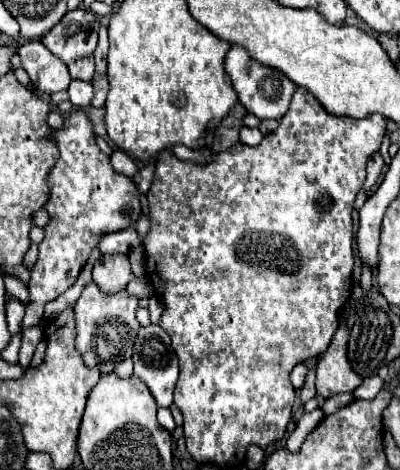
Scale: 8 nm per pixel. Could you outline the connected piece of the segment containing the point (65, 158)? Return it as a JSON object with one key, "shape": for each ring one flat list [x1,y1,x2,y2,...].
{"shape":[[78,110,68,114,64,130,56,132,54,140,58,144,60,158,48,176,52,188,52,196,46,204,50,222,44,228,46,238,40,244,40,256,32,268,32,280,28,286,32,300,26,304,22,330,36,326,42,320,46,302,56,300,76,282,100,236,124,230,140,218,140,194,136,184,132,178,114,172,110,158,98,148,90,120,84,112]]}

